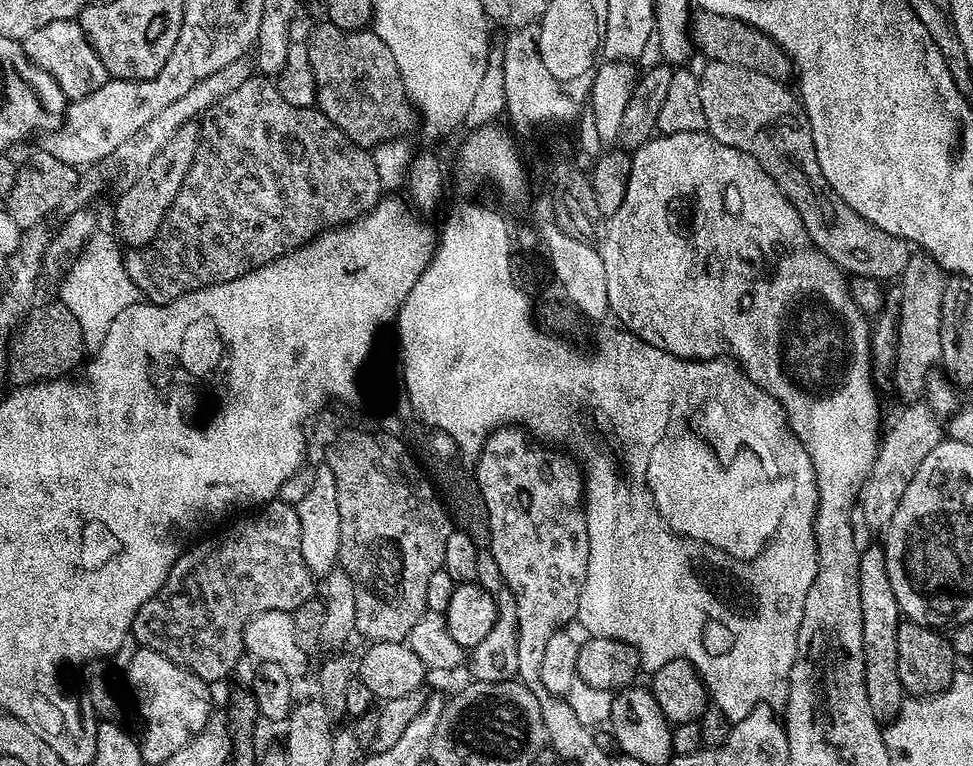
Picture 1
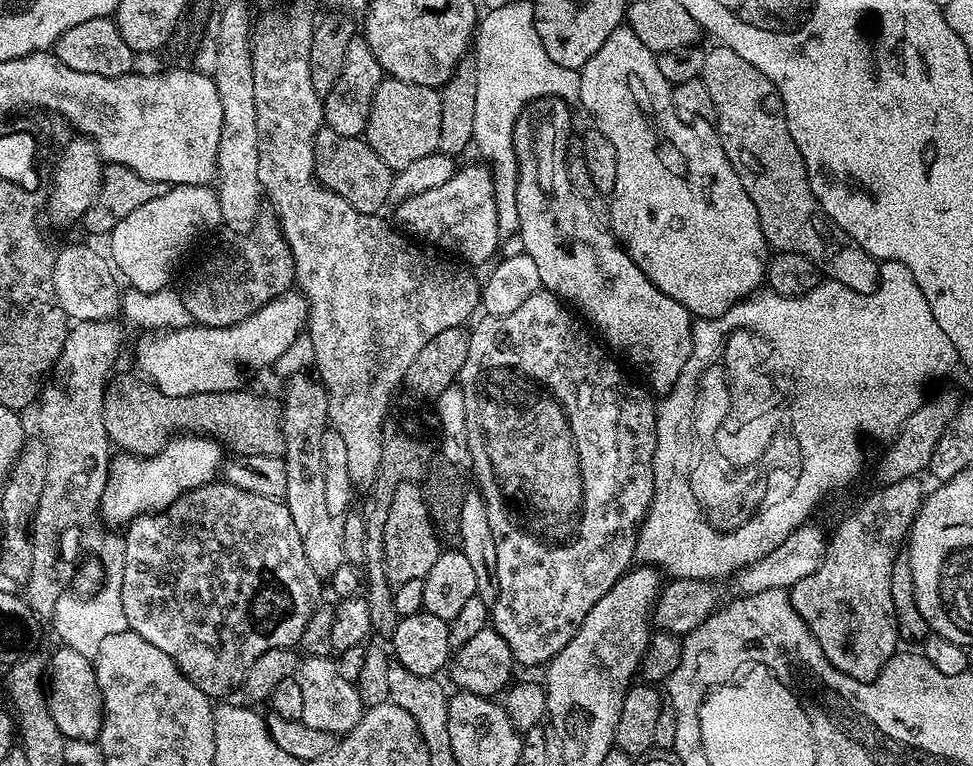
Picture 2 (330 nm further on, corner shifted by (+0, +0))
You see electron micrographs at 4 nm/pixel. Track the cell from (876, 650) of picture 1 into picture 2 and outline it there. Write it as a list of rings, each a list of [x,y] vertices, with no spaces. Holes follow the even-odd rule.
[[[913,478],[883,485],[879,489],[880,496],[870,497],[853,516],[846,517],[837,526],[836,533],[831,533],[822,566],[818,566],[818,570],[814,570],[810,578],[802,578],[790,589],[797,614],[804,619],[808,629],[822,646],[826,658],[830,658],[830,662],[835,668],[842,670],[842,674],[855,680],[875,680],[898,651],[896,615],[894,602],[890,599],[890,574],[897,556],[901,555],[902,545],[912,530],[912,523],[920,512],[920,505],[924,503],[926,488],[920,482]]]

